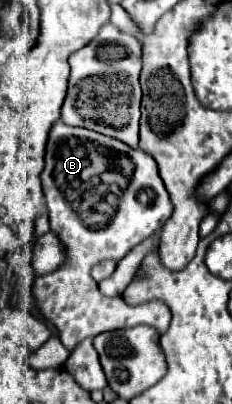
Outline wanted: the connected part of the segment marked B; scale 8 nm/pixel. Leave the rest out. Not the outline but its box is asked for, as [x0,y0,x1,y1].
[33,121,173,349]

